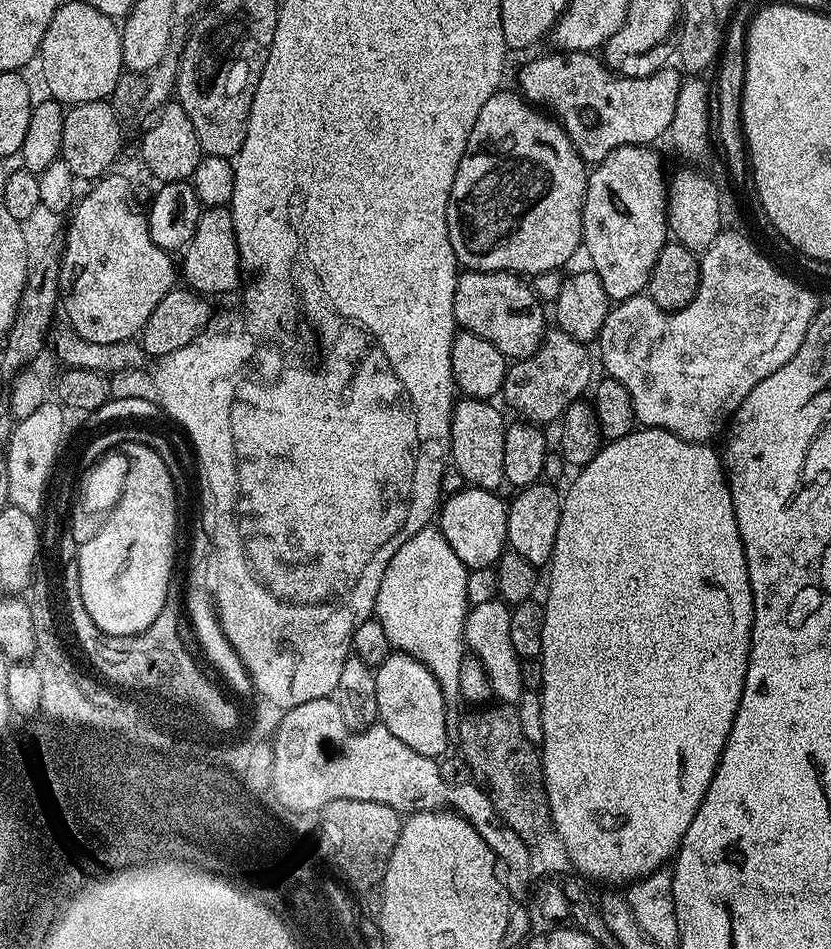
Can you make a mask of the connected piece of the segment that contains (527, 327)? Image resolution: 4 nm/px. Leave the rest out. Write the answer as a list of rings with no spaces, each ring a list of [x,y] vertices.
[[[464,270],[456,277],[454,290],[454,318],[463,331],[478,334],[478,338],[486,338],[494,350],[498,350],[509,361],[525,360],[535,354],[544,340],[546,325],[544,325],[544,308],[536,297],[527,279],[521,278],[515,272],[473,272]]]

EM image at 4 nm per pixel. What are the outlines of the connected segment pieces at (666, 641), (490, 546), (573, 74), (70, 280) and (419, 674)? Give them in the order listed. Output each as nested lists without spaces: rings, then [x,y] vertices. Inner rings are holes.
[[[645,428],[634,430],[617,440],[607,441],[601,447],[600,453],[579,469],[580,472],[572,480],[572,485],[562,496],[560,506],[560,521],[558,522],[558,534],[554,538],[554,550],[548,572],[548,601],[543,601],[544,617],[542,618],[541,642],[542,650],[538,657],[542,666],[542,686],[538,691],[541,700],[542,740],[538,745],[540,754],[540,766],[544,769],[544,793],[549,796],[550,810],[556,811],[556,824],[558,835],[564,836],[568,843],[568,852],[576,865],[586,869],[590,874],[609,876],[617,880],[620,876],[635,876],[647,868],[661,871],[680,851],[680,843],[685,834],[690,830],[690,822],[694,822],[694,814],[698,814],[698,806],[702,806],[702,798],[710,786],[710,782],[716,773],[716,767],[720,761],[722,750],[728,741],[728,735],[732,729],[732,723],[738,714],[740,699],[744,693],[746,682],[746,670],[748,669],[748,655],[752,649],[752,591],[750,590],[750,578],[748,577],[748,563],[742,546],[742,538],[738,534],[738,522],[734,514],[734,502],[728,489],[728,477],[724,474],[722,456],[719,451],[712,449],[711,443],[692,444],[689,440],[678,438],[673,432],[667,432],[664,428]]]
[[[466,486],[460,492],[449,495],[438,509],[438,527],[441,534],[446,538],[446,542],[450,542],[450,547],[456,551],[458,558],[464,560],[464,564],[470,570],[493,567],[506,550],[506,508],[503,503],[496,504],[492,496],[495,495],[490,494],[489,489]]]
[[[552,50],[549,56],[540,56],[537,60],[532,60],[521,70],[518,88],[526,100],[554,113],[555,119],[564,127],[564,132],[585,164],[595,166],[622,146],[631,144],[648,146],[656,142],[652,140],[658,139],[660,135],[663,137],[669,131],[682,81],[681,73],[676,68],[675,70],[662,66],[649,76],[630,78],[610,71],[603,59],[591,52]]]
[[[108,174],[99,182],[93,183],[88,193],[81,195],[77,199],[74,207],[71,209],[70,217],[66,224],[66,231],[62,236],[62,255],[60,258],[61,274],[60,274],[60,299],[62,312],[68,315],[71,331],[77,332],[83,340],[91,344],[117,344],[123,340],[135,341],[139,337],[140,332],[146,326],[146,318],[150,318],[150,314],[154,314],[154,306],[158,306],[158,302],[162,302],[162,298],[166,298],[166,294],[171,292],[178,280],[178,268],[172,265],[173,257],[169,253],[164,252],[156,245],[154,238],[150,238],[148,233],[148,218],[143,211],[140,212],[132,205],[132,184],[124,176],[112,176]]]
[[[393,651],[378,666],[374,673],[377,684],[379,723],[384,724],[386,730],[390,730],[390,734],[394,734],[394,738],[398,738],[398,742],[406,742],[406,746],[410,746],[410,750],[418,750],[418,754],[423,756],[440,758],[440,755],[448,748],[450,713],[446,710],[444,695],[434,678],[434,674],[430,674],[430,670],[426,670],[426,666],[422,666],[422,662],[418,662],[404,652]]]

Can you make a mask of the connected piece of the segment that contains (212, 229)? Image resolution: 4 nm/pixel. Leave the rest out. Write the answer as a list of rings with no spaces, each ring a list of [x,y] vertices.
[[[227,207],[222,208],[204,208],[198,218],[198,226],[194,230],[194,238],[188,247],[183,249],[184,268],[182,264],[182,280],[191,291],[205,297],[213,298],[219,292],[232,292],[236,288],[236,283],[240,280],[240,251],[236,245],[236,235],[234,234],[234,218]]]

